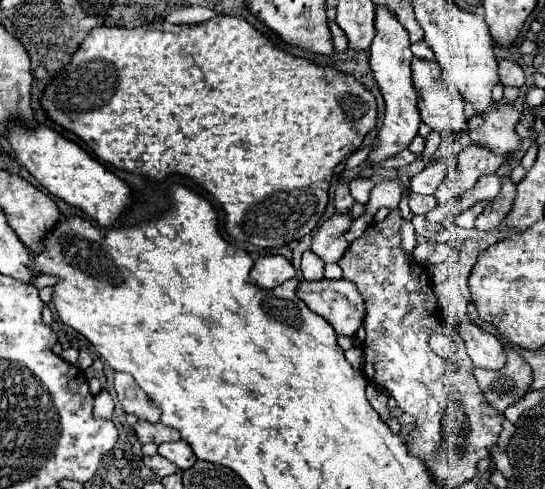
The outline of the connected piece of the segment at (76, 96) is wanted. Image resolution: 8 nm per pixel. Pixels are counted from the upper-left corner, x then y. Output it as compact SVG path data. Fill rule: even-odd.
M215 16L201 24L191 26L175 26L175 24L159 24L159 26L141 26L141 28L93 28L93 32L83 40L79 50L75 52L69 66L61 70L61 74L47 86L41 104L49 118L63 128L77 134L101 160L113 164L119 170L135 172L149 176L155 182L163 182L167 174L183 174L193 178L199 186L211 192L211 196L223 206L227 214L225 228L227 232L241 242L251 242L255 246L273 248L285 246L291 242L301 240L303 236L311 234L325 212L329 200L329 182L333 178L333 168L349 154L353 154L363 138L377 126L377 102L375 96L361 86L355 78L349 82L349 76L339 76L331 68L317 66L311 60L287 54L285 50L277 48L273 40L253 28L245 18L237 16Z

